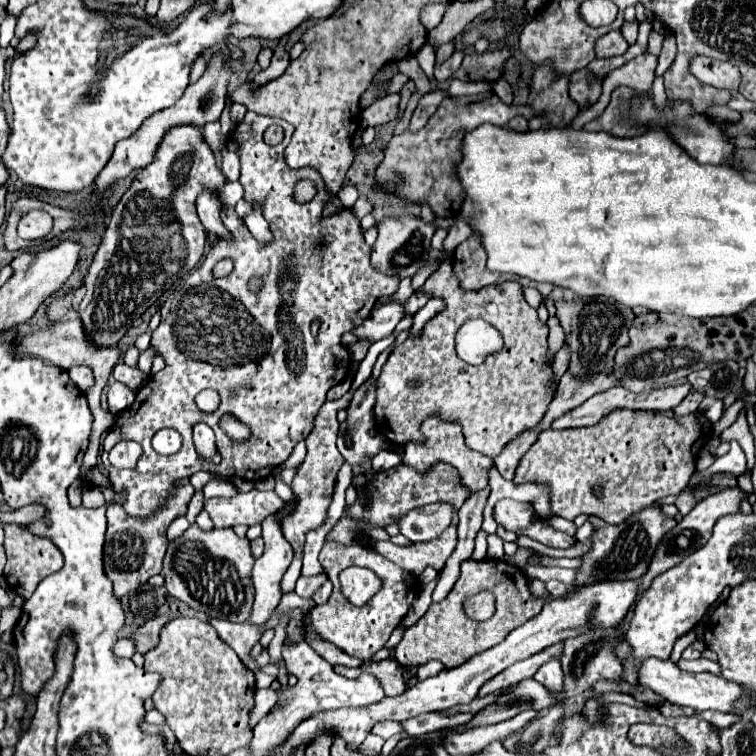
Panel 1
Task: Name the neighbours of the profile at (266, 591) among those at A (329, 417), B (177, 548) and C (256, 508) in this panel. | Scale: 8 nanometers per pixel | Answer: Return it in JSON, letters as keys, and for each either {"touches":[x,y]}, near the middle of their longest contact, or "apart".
{"A":{"touches":[292,549]},"B":{"touches":[252,589]},"C":{"touches":[265,519]}}

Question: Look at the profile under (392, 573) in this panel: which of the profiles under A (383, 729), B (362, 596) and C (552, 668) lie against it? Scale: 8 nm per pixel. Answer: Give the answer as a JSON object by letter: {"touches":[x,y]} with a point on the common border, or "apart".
{"A":"apart","B":{"touches":[362,567]},"C":"apart"}

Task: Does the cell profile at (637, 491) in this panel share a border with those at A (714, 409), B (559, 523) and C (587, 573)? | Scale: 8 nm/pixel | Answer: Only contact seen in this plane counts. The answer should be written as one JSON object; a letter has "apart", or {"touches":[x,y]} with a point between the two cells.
{"A":{"touches":[705,415]},"B":{"touches":[563,517]},"C":{"touches":[625,519]}}

